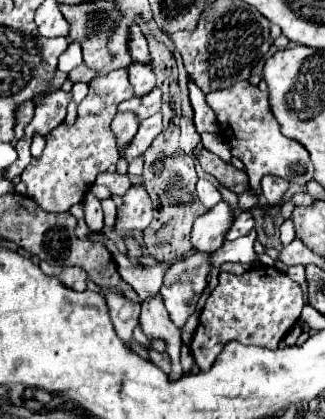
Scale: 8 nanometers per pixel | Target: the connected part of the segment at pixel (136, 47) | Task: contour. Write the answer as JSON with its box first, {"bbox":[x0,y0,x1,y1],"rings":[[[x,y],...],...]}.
{"bbox":[127,24,151,64],"rings":[[[131,24],[131,26],[129,26],[129,44],[127,44],[127,48],[129,48],[129,54],[131,54],[133,60],[145,62],[145,64],[151,62],[151,60],[149,60],[147,40],[145,40],[145,36],[143,36],[143,32],[139,30],[137,24]]]}

